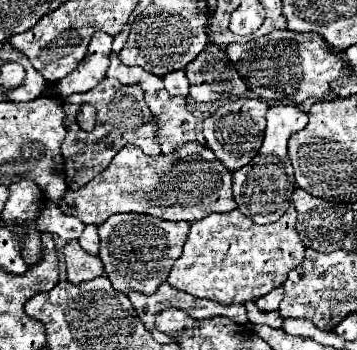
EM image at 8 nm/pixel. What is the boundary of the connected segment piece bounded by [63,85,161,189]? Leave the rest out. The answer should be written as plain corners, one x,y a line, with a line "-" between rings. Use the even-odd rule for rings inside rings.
107,85
107,93
75,93
75,95
69,95
65,101
63,101
63,109
67,111
67,135
63,139
63,157
65,157
65,175
67,175
67,187
69,189
79,189
79,187
85,187
95,175
99,175
101,171
107,169
109,165
109,159
115,157
115,153
125,147
127,143
131,143
131,131
135,131
135,145
141,147
147,155
161,155
161,149
159,149
159,143
155,143
155,117
151,115
145,99
143,99
143,93
141,95
129,95
129,93
123,93
123,91
117,91
113,87
-
83,103
93,103
99,113
97,113
97,125
91,133
83,131
77,123
75,123
75,111
79,105

